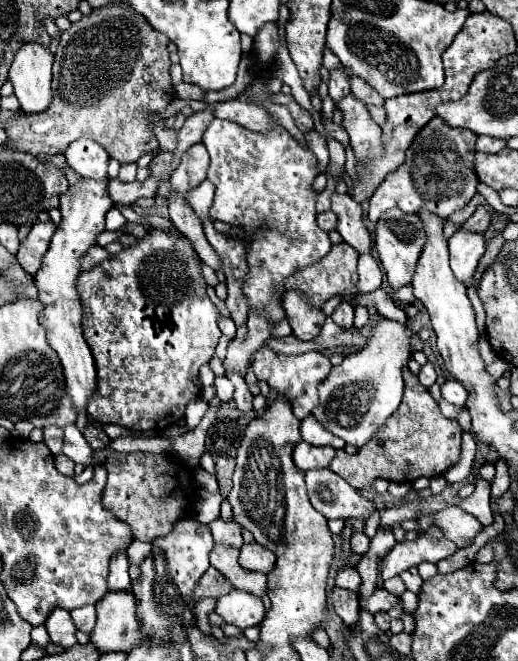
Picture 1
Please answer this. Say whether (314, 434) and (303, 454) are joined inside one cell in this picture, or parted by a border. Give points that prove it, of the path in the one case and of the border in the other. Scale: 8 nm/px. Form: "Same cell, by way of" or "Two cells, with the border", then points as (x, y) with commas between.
Two cells, with the border (302, 441), (308, 442), (313, 446), (332, 446), (336, 449)

